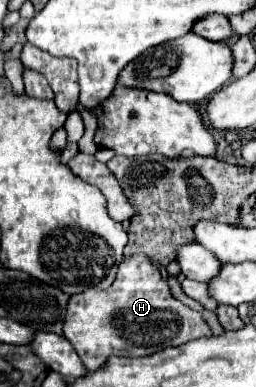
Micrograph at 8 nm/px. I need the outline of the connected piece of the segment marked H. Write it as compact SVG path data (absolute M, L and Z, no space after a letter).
M137 253L121 261L117 277L107 291L85 289L83 293L71 295L63 335L77 351L81 363L93 371L111 355L151 355L165 347L177 347L191 339L209 337L211 331L201 313L175 299L159 269L147 257Z

